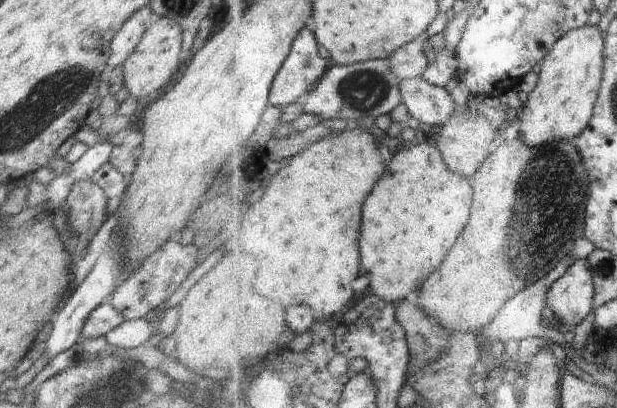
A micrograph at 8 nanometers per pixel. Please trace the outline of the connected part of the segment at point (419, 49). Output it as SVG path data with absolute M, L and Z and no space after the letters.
M422 34L415 42L409 43L405 48L399 49L391 58L393 72L403 80L424 78L430 67L425 51L429 36Z

